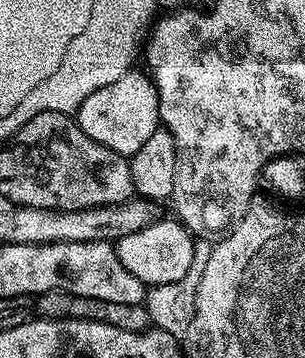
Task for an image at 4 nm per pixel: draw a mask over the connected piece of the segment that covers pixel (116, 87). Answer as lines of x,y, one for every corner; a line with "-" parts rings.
130,72
119,76
119,80
115,80
115,84
107,84
107,88
99,88
95,92
91,92
91,96
87,96
87,100
83,100
83,104
79,104
79,108
75,112
75,121
88,138
95,140
95,144
103,144
103,148
111,148
111,152
116,154
132,156
135,152
139,152
139,148
143,148
143,144
147,144
147,139
158,130
157,90
153,87
152,77
142,74

